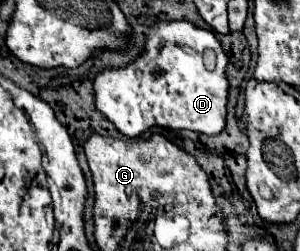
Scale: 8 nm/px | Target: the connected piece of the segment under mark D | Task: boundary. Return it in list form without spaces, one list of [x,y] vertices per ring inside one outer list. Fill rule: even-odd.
[[[157,21],[157,25],[151,27],[151,33],[149,33],[149,39],[147,39],[147,45],[145,45],[145,53],[143,53],[135,63],[131,63],[131,65],[127,65],[127,67],[123,67],[123,69],[105,69],[105,71],[101,71],[101,73],[95,77],[95,81],[93,81],[93,85],[95,85],[95,105],[97,105],[97,109],[99,109],[103,115],[107,115],[107,119],[109,119],[125,137],[139,137],[141,133],[145,133],[147,129],[151,129],[151,127],[155,127],[155,125],[157,125],[157,127],[175,129],[175,131],[179,131],[179,129],[189,129],[189,131],[197,131],[197,133],[203,133],[203,135],[217,135],[217,133],[221,133],[221,129],[225,129],[225,115],[227,115],[227,99],[229,99],[229,81],[227,81],[227,75],[225,75],[227,63],[229,63],[229,59],[227,59],[227,55],[223,53],[221,43],[217,41],[215,33],[211,33],[211,31],[207,31],[207,29],[199,29],[199,27],[195,27],[195,25],[187,23],[187,21]],[[207,49],[213,49],[215,55],[217,55],[217,59],[215,59],[215,69],[207,69],[207,67],[205,67],[203,55],[205,55]]]

